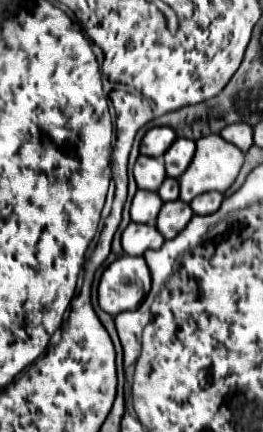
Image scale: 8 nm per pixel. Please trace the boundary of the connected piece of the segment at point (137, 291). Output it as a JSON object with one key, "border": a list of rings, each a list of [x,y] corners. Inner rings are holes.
{"border":[[[121,256],[101,276],[99,306],[117,316],[125,310],[137,310],[151,288],[151,274],[143,256]]]}

